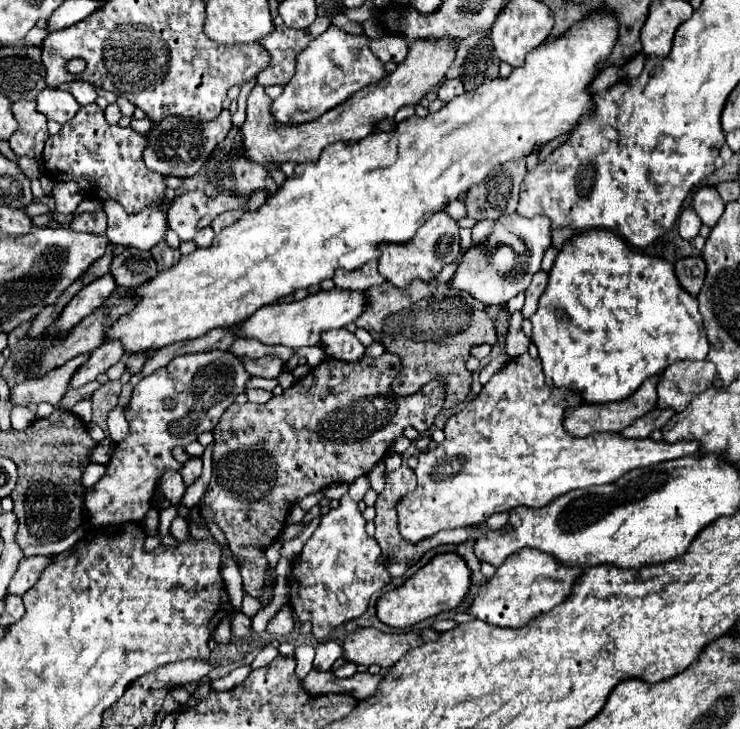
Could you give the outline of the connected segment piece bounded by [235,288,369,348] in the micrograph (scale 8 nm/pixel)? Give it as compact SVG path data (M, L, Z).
M321 290L317 294L309 294L299 302L269 304L265 308L259 308L253 316L249 316L249 320L239 324L235 332L239 332L245 338L257 338L263 344L283 344L289 348L315 346L319 344L323 332L333 328L345 328L347 324L355 322L361 316L361 312L365 312L367 304L369 300L365 292L359 290Z

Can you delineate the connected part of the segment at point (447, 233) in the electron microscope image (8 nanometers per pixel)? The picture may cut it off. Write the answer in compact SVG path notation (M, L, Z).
M437 212L433 214L419 230L417 236L413 236L413 240L405 242L405 244L391 244L385 246L381 244L381 256L379 256L379 274L393 282L395 286L405 286L409 284L409 280L421 278L421 280L433 280L445 264L449 264L449 260L453 260L453 256L457 256L457 248L459 248L459 226L457 222L447 216L445 212Z

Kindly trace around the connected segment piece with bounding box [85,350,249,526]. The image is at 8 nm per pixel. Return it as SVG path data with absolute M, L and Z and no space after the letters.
M211 350L173 358L167 366L145 376L131 394L125 416L129 434L115 444L107 472L85 492L87 522L91 526L113 526L123 522L143 522L151 508L153 490L163 470L179 470L183 464L171 454L175 446L187 446L201 432L213 430L235 396L245 390L249 374L231 352Z

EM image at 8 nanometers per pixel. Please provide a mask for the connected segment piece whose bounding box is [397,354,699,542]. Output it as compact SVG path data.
M523 354L509 360L507 366L483 386L481 394L473 402L449 418L445 424L445 440L437 448L419 454L419 466L415 468L419 482L415 490L417 498L411 498L409 494L397 504L401 536L409 542L419 542L443 528L483 524L491 514L505 512L515 506L541 508L569 490L609 484L633 468L693 456L699 450L697 440L667 444L655 442L653 438L625 438L615 432L597 432L585 438L571 436L563 426L565 412L579 404L583 404L581 392L545 384L539 358Z

